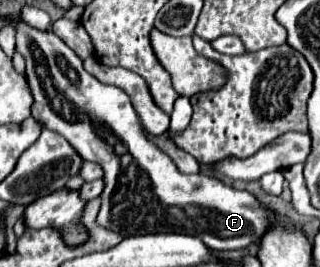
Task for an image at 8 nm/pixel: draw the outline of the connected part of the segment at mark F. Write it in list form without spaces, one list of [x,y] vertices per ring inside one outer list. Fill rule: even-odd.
[[[18,19],[16,51],[26,59],[28,83],[34,95],[32,117],[40,121],[46,129],[60,133],[84,161],[94,161],[104,169],[104,191],[100,195],[102,205],[96,217],[96,223],[100,227],[106,227],[124,237],[146,233],[196,235],[214,251],[244,249],[250,243],[260,243],[260,239],[274,227],[278,213],[262,205],[252,193],[234,189],[220,179],[208,175],[182,175],[172,163],[172,159],[146,139],[140,119],[130,103],[130,97],[122,89],[114,85],[104,85],[90,73],[86,73],[82,67],[82,59],[58,35],[54,35],[54,31],[34,29],[24,19]],[[70,69],[76,71],[76,81],[72,81]]]

